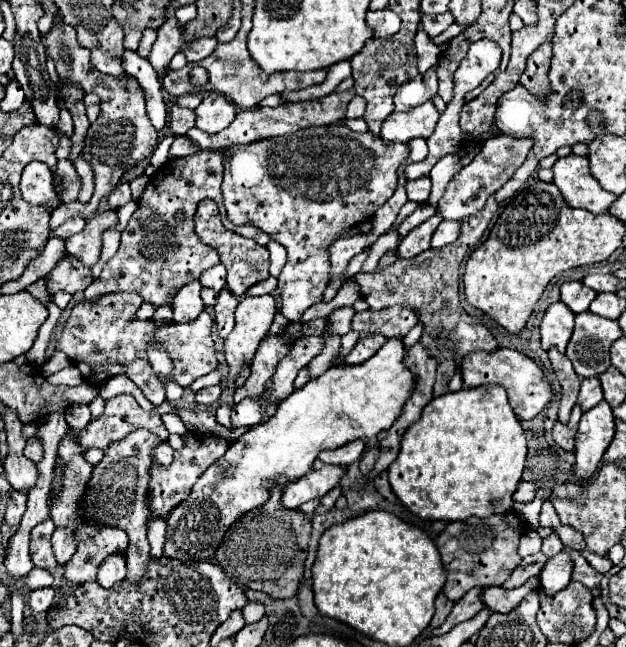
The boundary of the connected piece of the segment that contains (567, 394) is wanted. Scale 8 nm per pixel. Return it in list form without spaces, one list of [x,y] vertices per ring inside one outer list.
[[[550,348],[548,356],[550,356],[552,368],[554,368],[554,372],[562,384],[562,400],[560,400],[558,418],[560,418],[560,422],[568,422],[572,406],[576,404],[576,398],[580,392],[580,380],[572,368],[572,362],[564,354],[560,354],[556,348]]]

